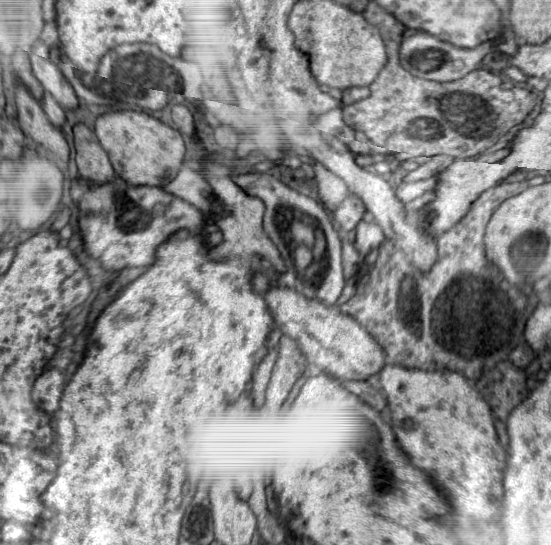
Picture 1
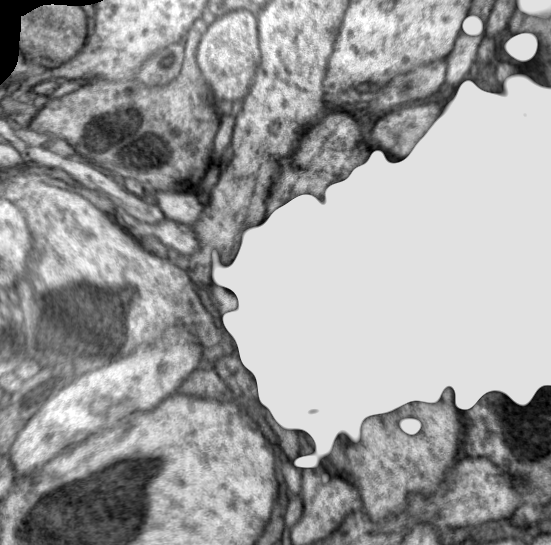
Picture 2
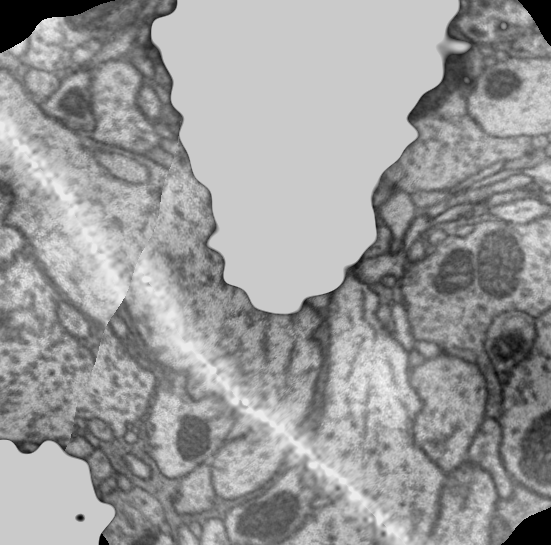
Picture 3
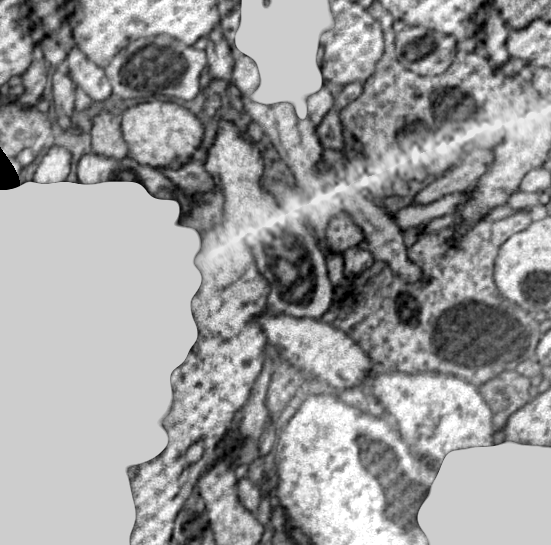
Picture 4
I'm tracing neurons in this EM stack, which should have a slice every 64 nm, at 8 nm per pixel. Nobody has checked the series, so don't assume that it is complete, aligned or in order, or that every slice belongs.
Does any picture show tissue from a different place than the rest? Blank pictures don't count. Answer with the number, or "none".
none

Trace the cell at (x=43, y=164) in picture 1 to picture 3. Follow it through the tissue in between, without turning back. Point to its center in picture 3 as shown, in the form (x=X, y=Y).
(x=141, y=470)

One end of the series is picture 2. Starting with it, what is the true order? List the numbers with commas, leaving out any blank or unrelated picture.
2, 3, 4, 1

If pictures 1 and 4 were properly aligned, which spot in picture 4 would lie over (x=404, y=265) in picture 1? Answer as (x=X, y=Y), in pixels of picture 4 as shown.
(x=401, y=289)

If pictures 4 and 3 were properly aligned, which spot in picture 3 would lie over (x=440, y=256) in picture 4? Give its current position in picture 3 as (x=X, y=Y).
(x=432, y=165)

